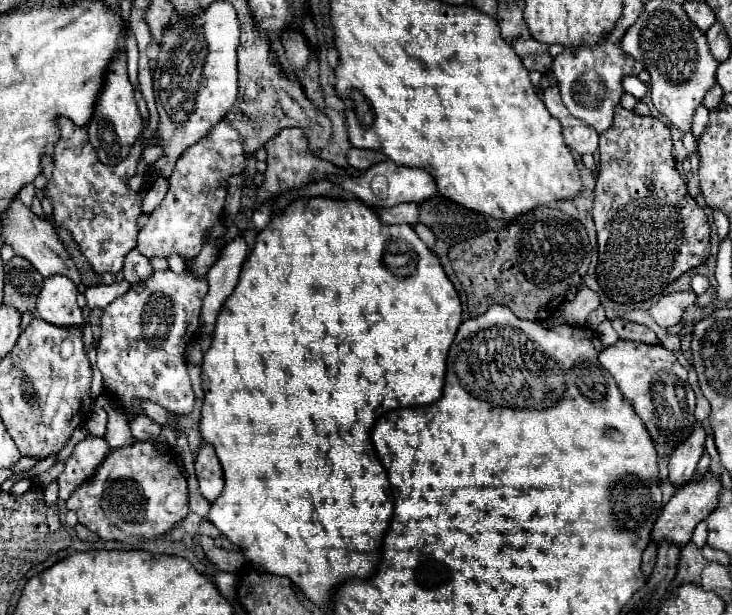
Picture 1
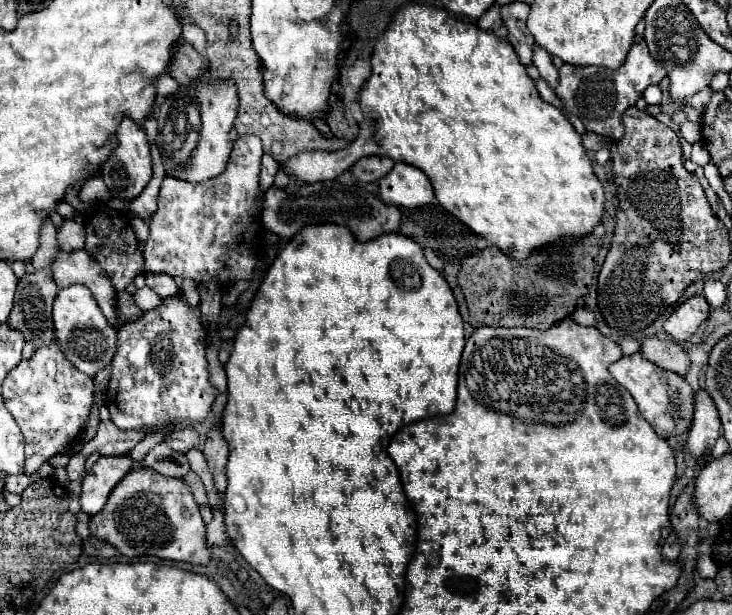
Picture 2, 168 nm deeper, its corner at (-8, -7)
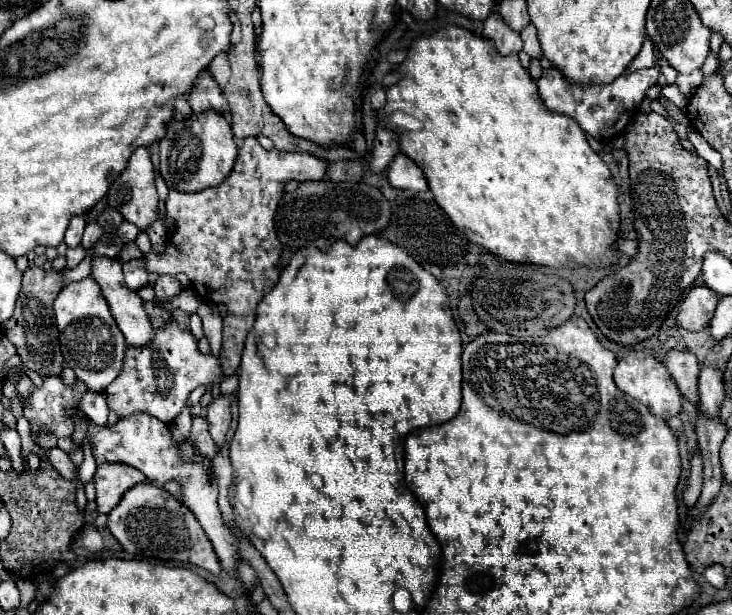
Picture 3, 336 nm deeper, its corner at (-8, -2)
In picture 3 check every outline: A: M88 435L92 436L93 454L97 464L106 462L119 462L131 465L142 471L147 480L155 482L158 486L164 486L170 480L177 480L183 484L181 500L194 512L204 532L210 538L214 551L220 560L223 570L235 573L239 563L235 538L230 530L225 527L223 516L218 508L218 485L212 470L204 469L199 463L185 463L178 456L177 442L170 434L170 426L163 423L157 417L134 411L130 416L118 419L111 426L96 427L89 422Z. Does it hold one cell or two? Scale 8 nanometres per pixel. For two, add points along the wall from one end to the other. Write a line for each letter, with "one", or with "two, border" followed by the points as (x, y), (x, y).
A: one

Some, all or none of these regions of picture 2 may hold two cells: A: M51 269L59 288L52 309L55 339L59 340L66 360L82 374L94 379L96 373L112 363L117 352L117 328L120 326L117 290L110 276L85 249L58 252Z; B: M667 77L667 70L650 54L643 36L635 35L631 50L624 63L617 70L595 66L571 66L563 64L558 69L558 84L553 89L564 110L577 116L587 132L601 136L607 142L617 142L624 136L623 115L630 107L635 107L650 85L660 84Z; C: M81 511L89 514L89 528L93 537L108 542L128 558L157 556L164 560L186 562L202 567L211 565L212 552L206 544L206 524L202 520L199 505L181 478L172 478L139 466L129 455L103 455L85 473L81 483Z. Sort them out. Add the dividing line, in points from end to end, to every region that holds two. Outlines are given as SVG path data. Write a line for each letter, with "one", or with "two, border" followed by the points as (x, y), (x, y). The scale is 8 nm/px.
A: two, border (59, 289), (73, 284), (85, 285), (91, 291), (105, 319), (116, 328)
B: one
C: two, border (138, 467), (130, 471), (113, 488), (107, 497), (105, 506), (90, 517)

